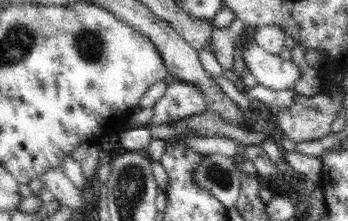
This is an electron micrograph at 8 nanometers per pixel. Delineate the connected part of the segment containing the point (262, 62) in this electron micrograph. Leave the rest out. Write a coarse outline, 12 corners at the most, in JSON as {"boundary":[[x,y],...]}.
{"boundary":[[249,29],[243,60],[258,84],[271,90],[293,89],[305,64],[263,50]]}

